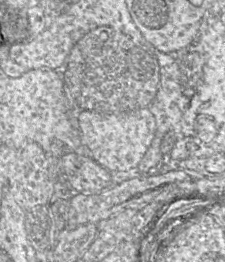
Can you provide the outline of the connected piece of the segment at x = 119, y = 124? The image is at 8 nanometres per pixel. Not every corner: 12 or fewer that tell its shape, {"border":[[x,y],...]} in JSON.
{"border":[[148,107],[82,110],[91,157],[110,172],[137,168],[155,137]]}

